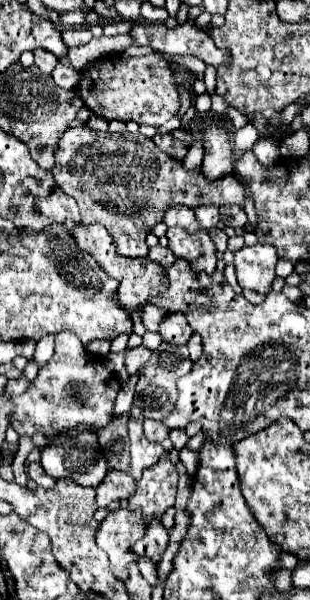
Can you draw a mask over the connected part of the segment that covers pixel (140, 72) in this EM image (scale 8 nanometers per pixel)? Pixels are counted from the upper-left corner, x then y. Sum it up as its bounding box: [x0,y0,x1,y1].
[76,53,180,127]

